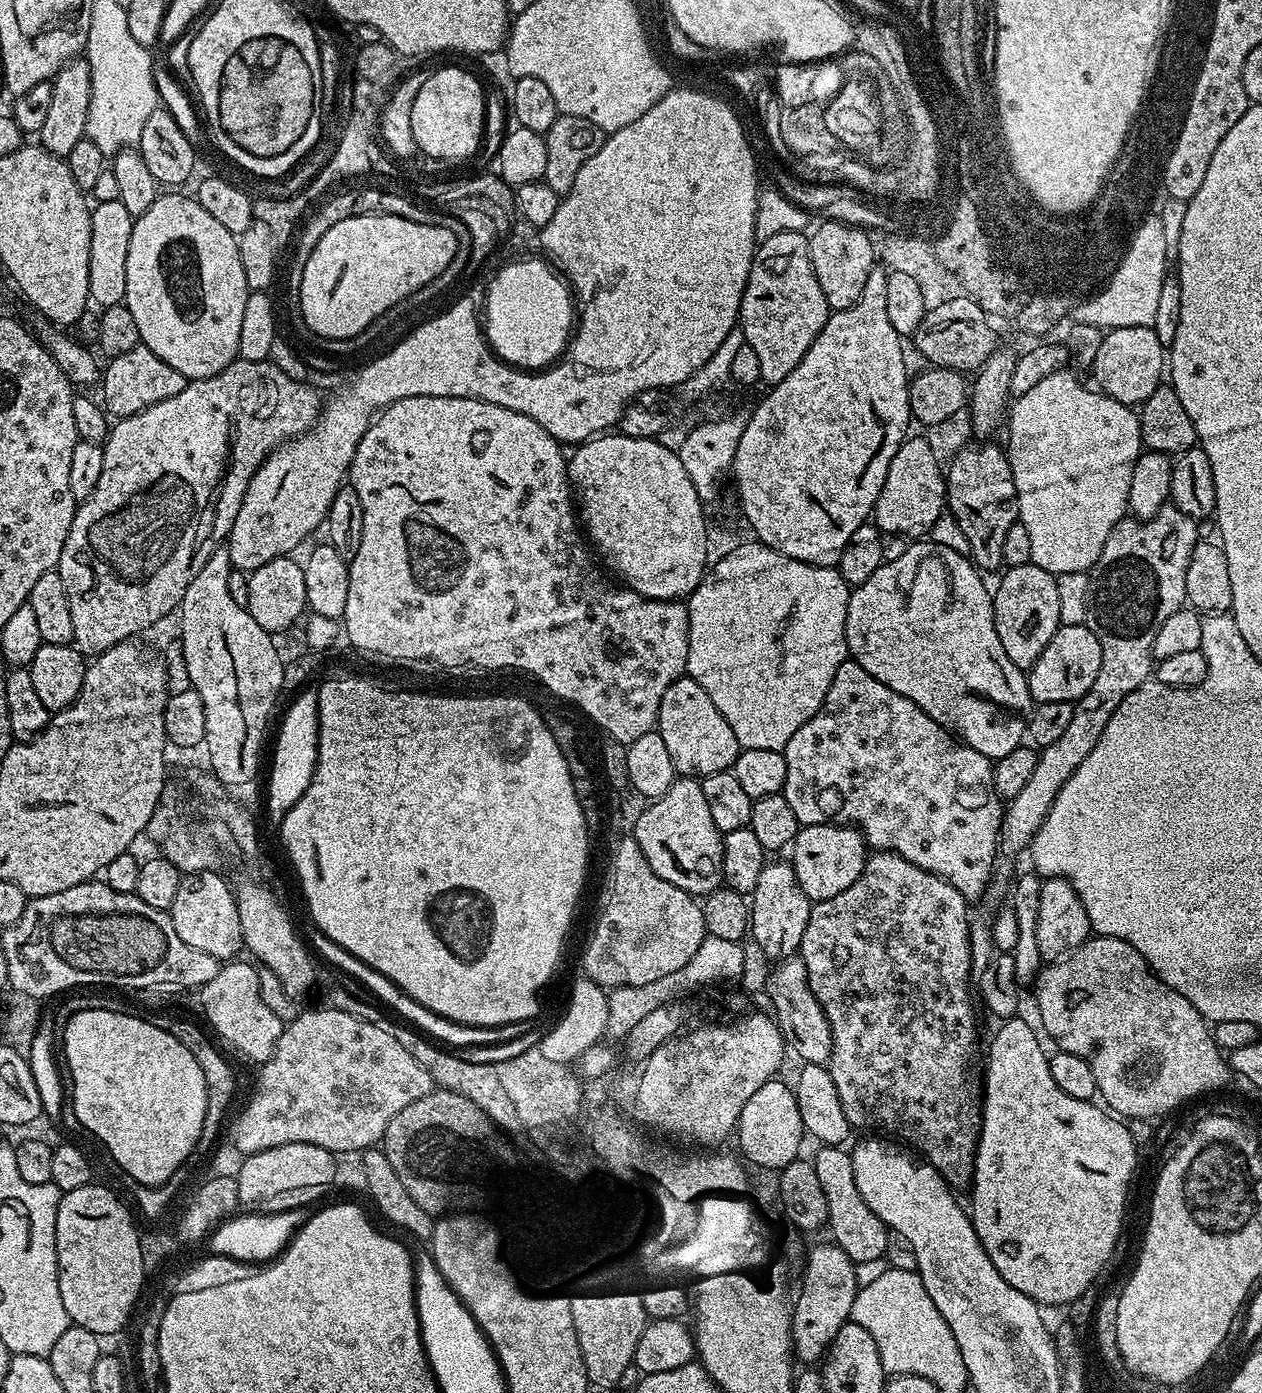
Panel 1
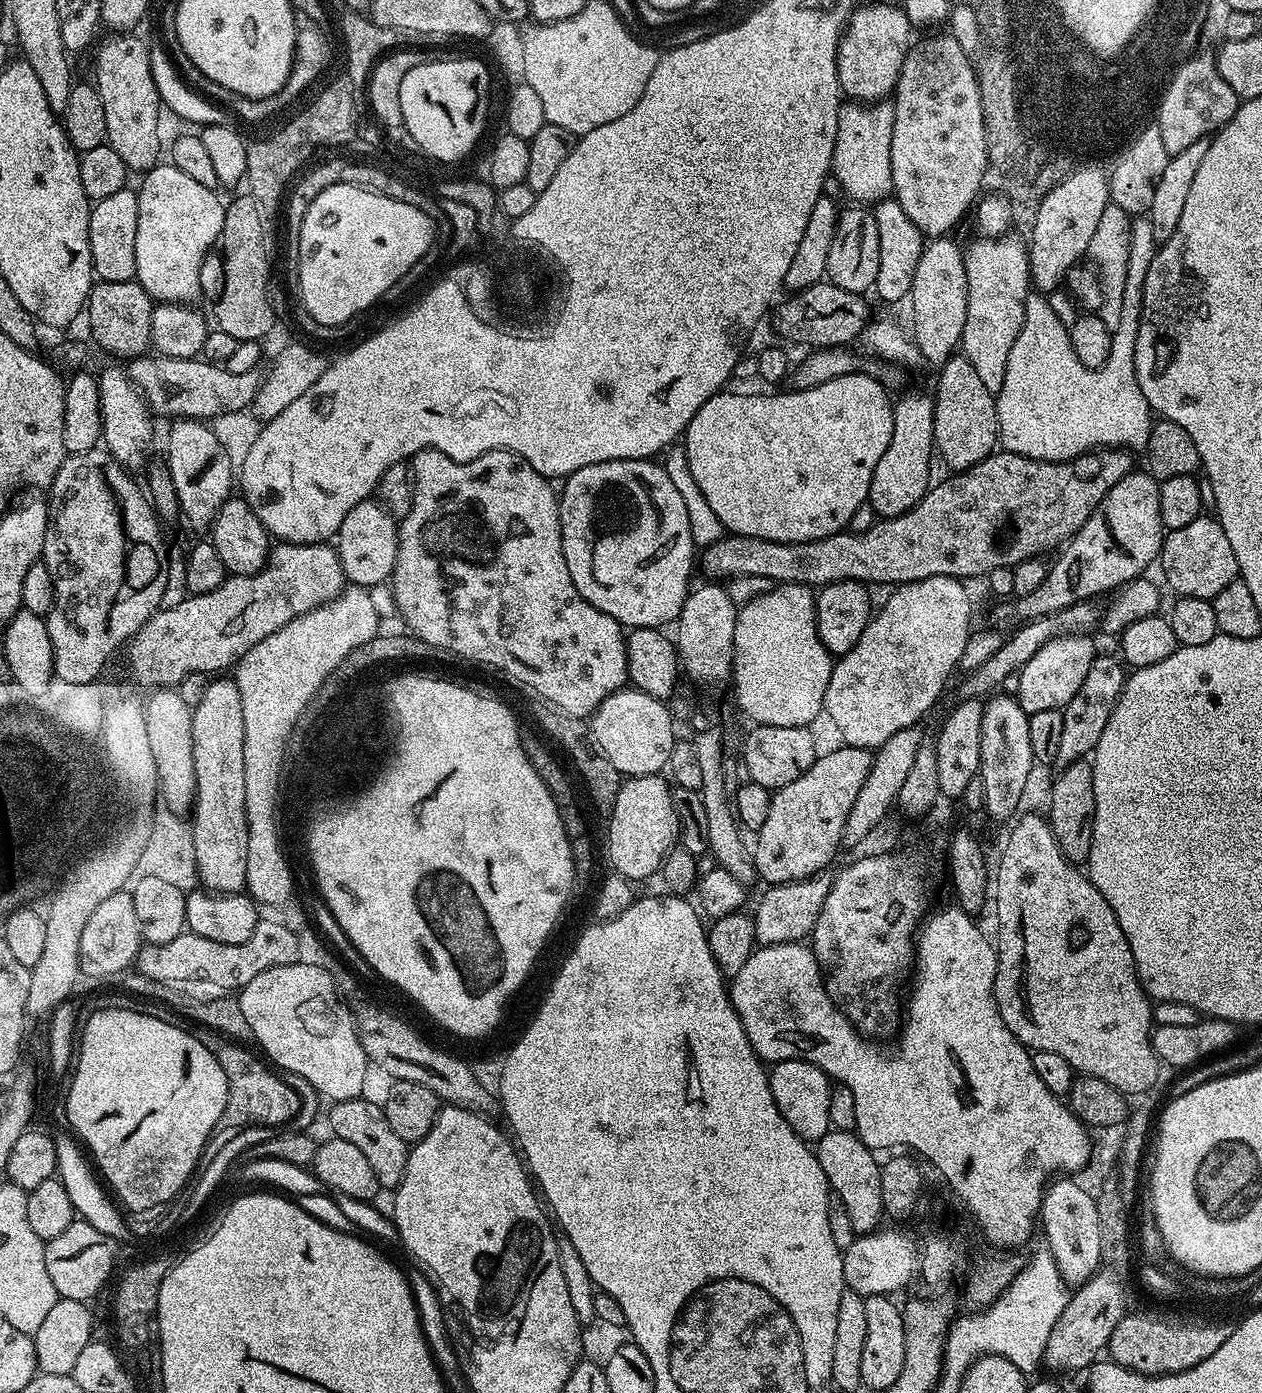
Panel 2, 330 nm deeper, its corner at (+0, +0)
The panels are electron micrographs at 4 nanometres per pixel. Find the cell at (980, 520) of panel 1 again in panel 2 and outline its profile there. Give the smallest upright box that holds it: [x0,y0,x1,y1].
[933,354,998,470]

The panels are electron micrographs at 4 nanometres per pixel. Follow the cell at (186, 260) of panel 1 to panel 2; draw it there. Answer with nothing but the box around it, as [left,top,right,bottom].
[134,162,224,304]

